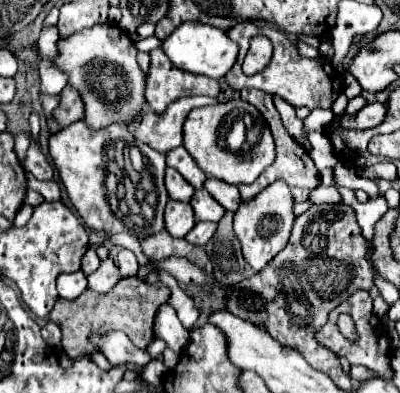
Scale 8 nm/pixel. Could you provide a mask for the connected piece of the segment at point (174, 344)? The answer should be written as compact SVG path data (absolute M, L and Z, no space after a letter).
M167 303L161 305L155 317L155 337L163 339L165 345L175 353L181 353L189 343L189 331L181 325L173 307Z

